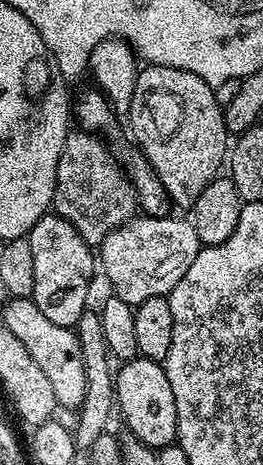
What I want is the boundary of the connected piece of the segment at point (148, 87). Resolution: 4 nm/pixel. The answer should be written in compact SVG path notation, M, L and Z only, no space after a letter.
M147 64L140 67L137 86L133 86L133 98L125 120L131 123L131 136L136 140L138 151L149 162L151 169L157 174L161 186L172 201L189 206L209 186L211 180L220 175L219 167L224 167L229 156L229 133L223 121L223 109L217 102L215 90L197 74L189 74L189 70L177 70L173 66Z

